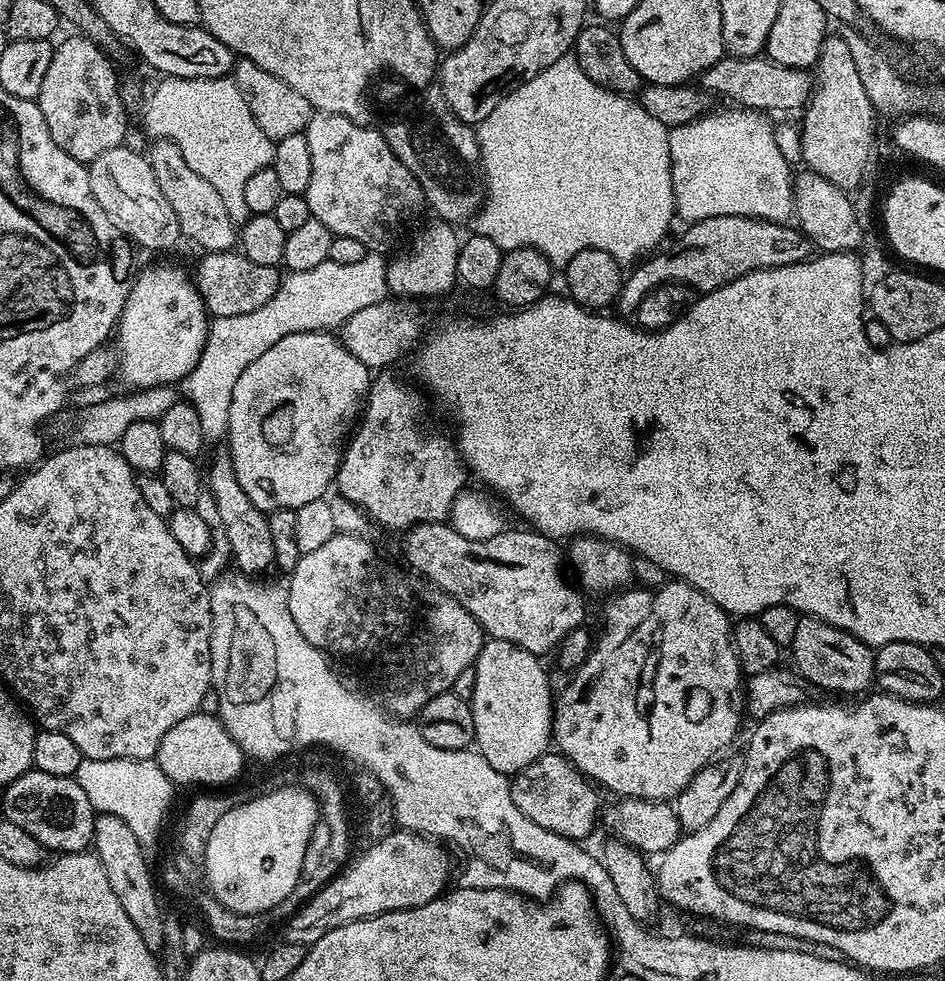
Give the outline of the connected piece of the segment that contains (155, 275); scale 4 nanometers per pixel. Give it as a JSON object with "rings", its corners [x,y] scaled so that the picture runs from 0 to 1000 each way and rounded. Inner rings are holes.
{"rings":[[[165,269],[140,285],[140,295],[135,298],[133,312],[127,321],[127,329],[121,339],[121,358],[125,364],[125,383],[128,383],[135,396],[172,396],[185,392],[195,386],[210,369],[220,344],[222,323],[217,314],[207,286],[195,273],[186,269]]]}

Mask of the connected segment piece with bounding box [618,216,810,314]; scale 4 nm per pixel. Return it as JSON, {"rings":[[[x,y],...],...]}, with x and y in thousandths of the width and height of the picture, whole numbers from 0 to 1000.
{"rings":[[[761,220],[728,228],[711,257],[695,256],[668,274],[669,281],[667,277],[656,296],[654,314],[665,318],[660,320],[672,319],[673,313],[702,290],[722,290],[744,300],[760,296],[774,285],[803,273],[822,273],[854,266],[856,246],[850,236],[833,231],[836,230],[830,226],[800,224],[797,220]]]}

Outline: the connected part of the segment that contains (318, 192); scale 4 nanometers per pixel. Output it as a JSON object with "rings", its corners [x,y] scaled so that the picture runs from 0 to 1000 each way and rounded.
{"rings":[[[334,114],[328,120],[324,138],[328,145],[328,190],[322,196],[322,205],[328,210],[331,224],[341,226],[351,235],[352,241],[365,241],[383,247],[390,258],[406,259],[410,253],[428,236],[428,231],[443,218],[450,215],[451,205],[449,195],[430,173],[430,169],[413,153],[405,134],[401,129],[394,130],[389,126],[377,126],[370,120],[349,116],[348,114]]]}

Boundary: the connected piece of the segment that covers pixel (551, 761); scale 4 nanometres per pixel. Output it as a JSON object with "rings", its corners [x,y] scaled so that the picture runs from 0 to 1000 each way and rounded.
{"rings":[[[570,771],[568,775],[561,777],[561,781],[545,788],[540,798],[544,822],[548,822],[548,826],[552,826],[552,830],[561,834],[561,838],[569,838],[569,842],[611,858],[618,858],[630,846],[631,840],[633,844],[633,837],[637,832],[636,808],[632,800],[615,789],[597,771]]]}

